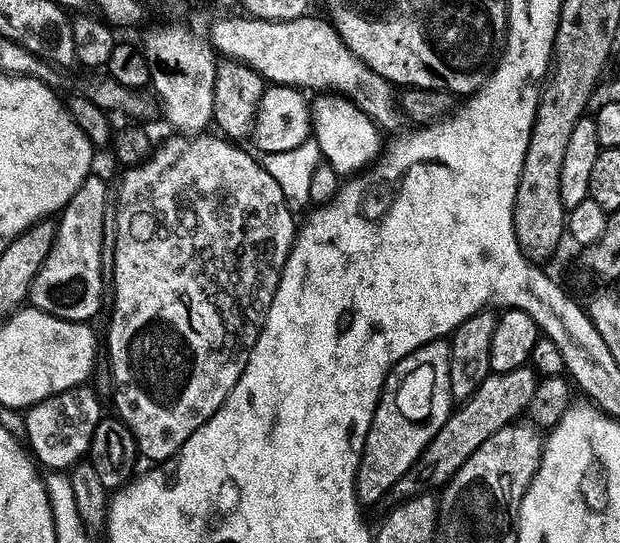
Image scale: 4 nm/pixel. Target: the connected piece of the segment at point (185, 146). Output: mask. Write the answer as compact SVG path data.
M203 133L197 137L175 134L166 144L159 146L145 163L131 166L130 172L123 177L118 187L119 220L116 224L116 265L115 279L112 286L114 292L114 316L110 319L110 371L112 376L112 392L114 391L114 407L117 418L128 425L128 429L138 441L138 453L143 460L151 459L151 464L161 465L171 462L184 445L223 407L240 377L246 371L248 361L252 357L252 349L256 349L256 341L260 341L260 333L270 316L272 301L278 292L280 277L286 268L288 257L294 248L294 240L298 238L299 220L294 220L295 208L284 197L284 189L268 173L261 162L258 163L246 151L241 151L237 142L217 134Z

